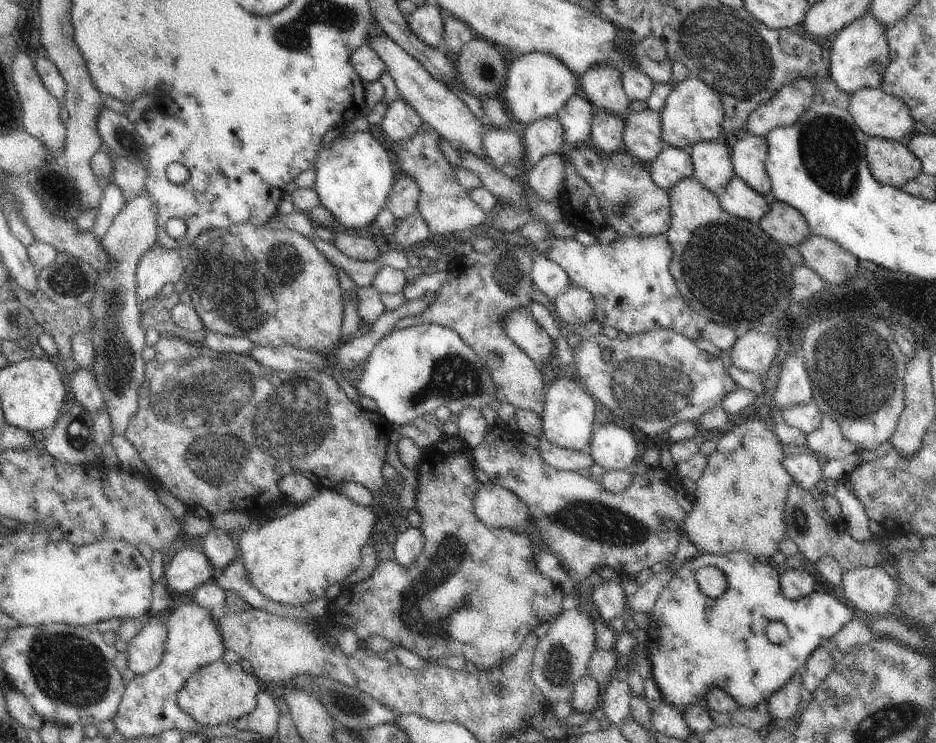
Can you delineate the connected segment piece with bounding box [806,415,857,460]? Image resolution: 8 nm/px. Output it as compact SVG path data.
M823 415L821 425L813 433L807 434L806 448L808 447L818 453L825 454L828 460L831 458L846 458L846 456L850 456L857 449L857 446L844 436L840 423L834 420L832 415Z

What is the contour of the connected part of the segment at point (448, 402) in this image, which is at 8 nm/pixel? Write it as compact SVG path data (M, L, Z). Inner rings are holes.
M418 323L403 329L392 330L377 342L364 364L361 380L355 385L358 391L376 401L378 413L392 425L406 426L426 412L434 414L440 406L447 406L456 417L464 407L492 408L500 421L513 431L519 426L515 419L516 408L498 398L496 385L483 358L452 329L437 324Z

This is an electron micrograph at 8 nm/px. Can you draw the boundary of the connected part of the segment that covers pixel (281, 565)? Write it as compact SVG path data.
M319 488L313 499L281 518L266 521L265 524L257 524L256 519L253 518L245 533L235 538L238 558L247 570L250 584L280 604L305 605L324 597L326 591L336 583L344 583L346 576L350 576L360 566L362 548L370 542L378 522L378 509L354 502L336 488Z

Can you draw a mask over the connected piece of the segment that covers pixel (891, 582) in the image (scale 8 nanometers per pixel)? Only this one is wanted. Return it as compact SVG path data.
M878 566L845 571L841 586L860 615L871 618L887 616L899 596L899 584Z

